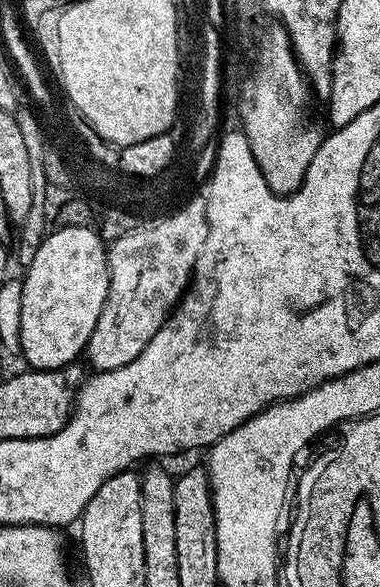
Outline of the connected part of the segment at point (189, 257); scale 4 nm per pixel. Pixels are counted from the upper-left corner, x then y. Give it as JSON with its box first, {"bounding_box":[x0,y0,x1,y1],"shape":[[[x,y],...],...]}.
{"bounding_box":[85,197,207,371],"shape":[[[197,197],[184,202],[174,213],[153,223],[151,228],[130,232],[107,246],[109,292],[105,296],[105,308],[101,308],[101,316],[97,316],[97,328],[93,328],[93,336],[89,336],[85,351],[85,358],[91,361],[92,371],[125,368],[125,364],[137,360],[145,344],[157,336],[163,321],[179,305],[180,298],[191,284],[195,261],[207,235],[207,203],[202,197]]]}

